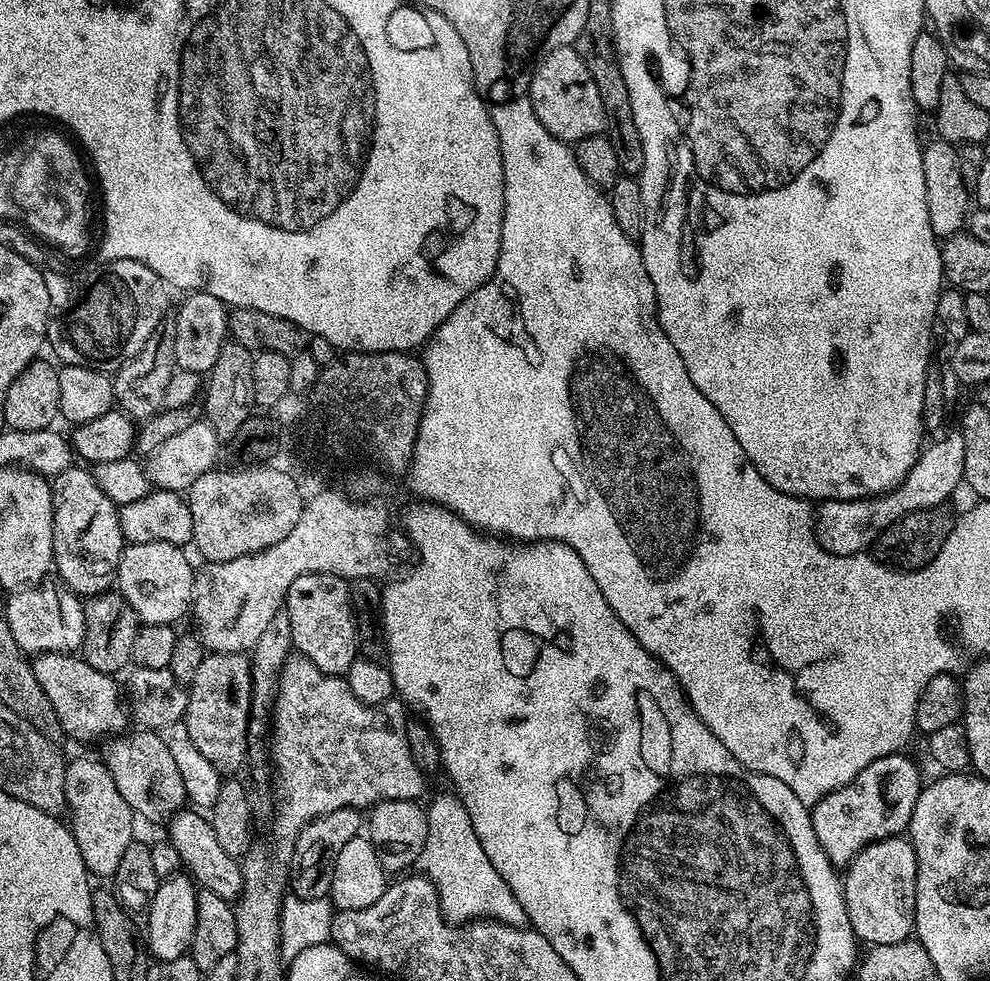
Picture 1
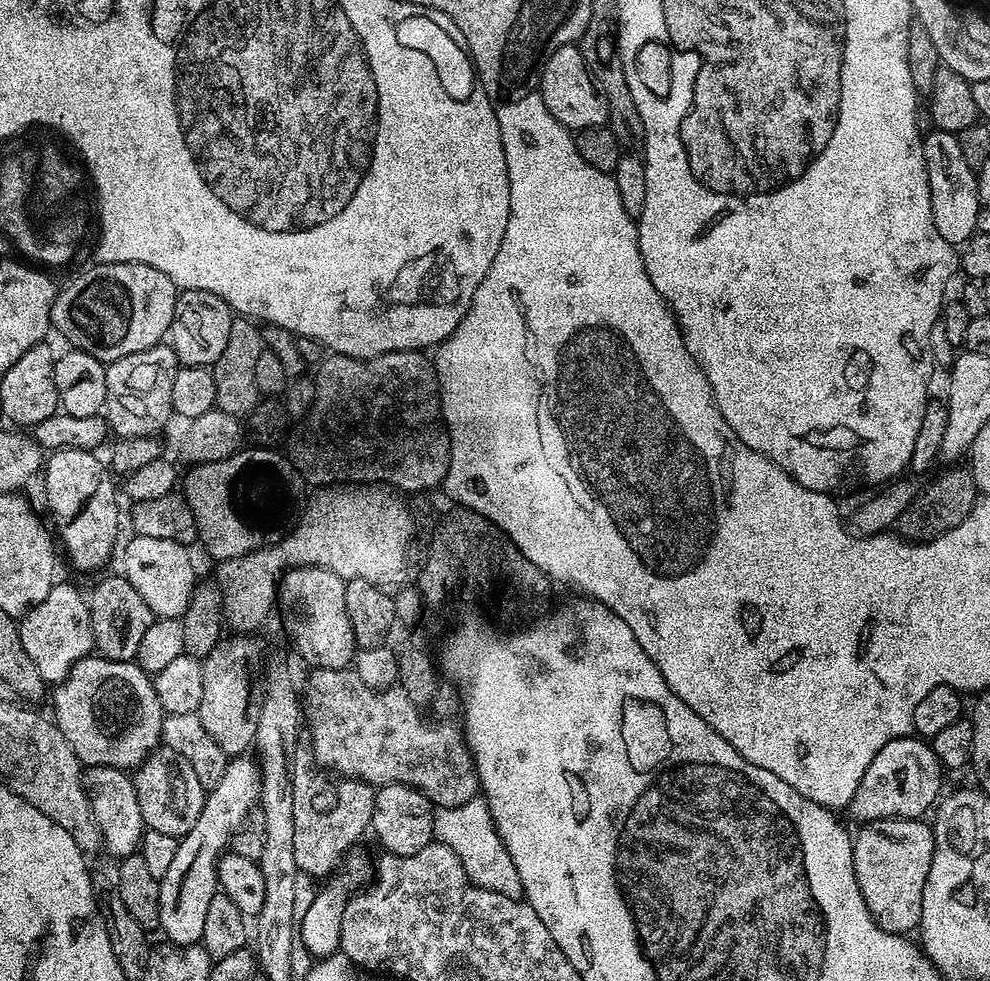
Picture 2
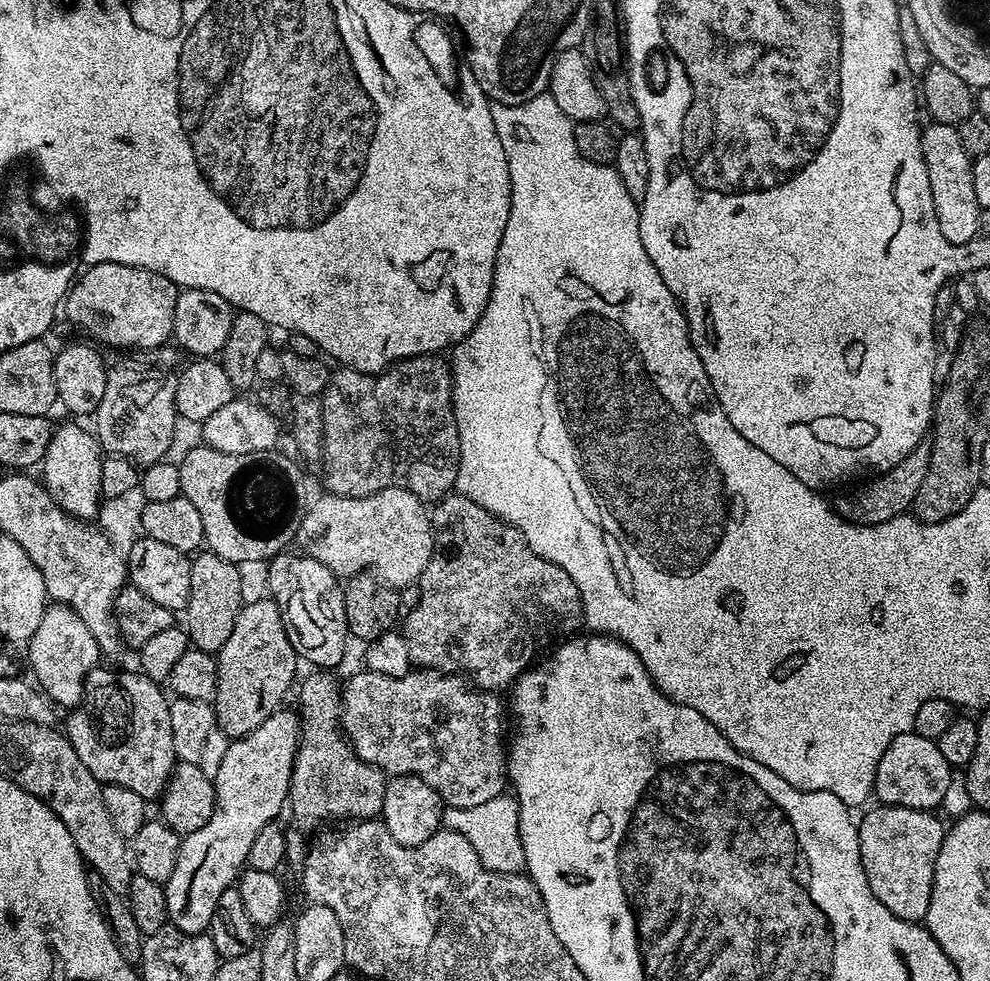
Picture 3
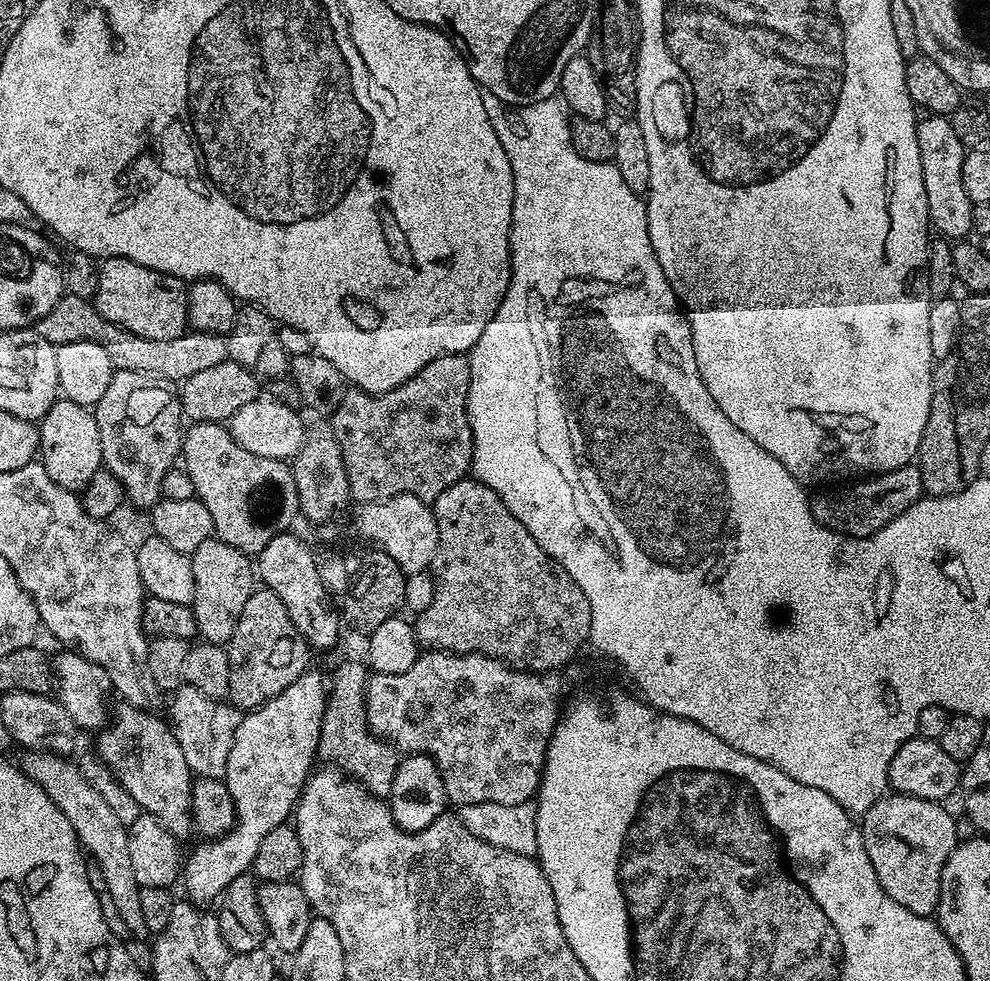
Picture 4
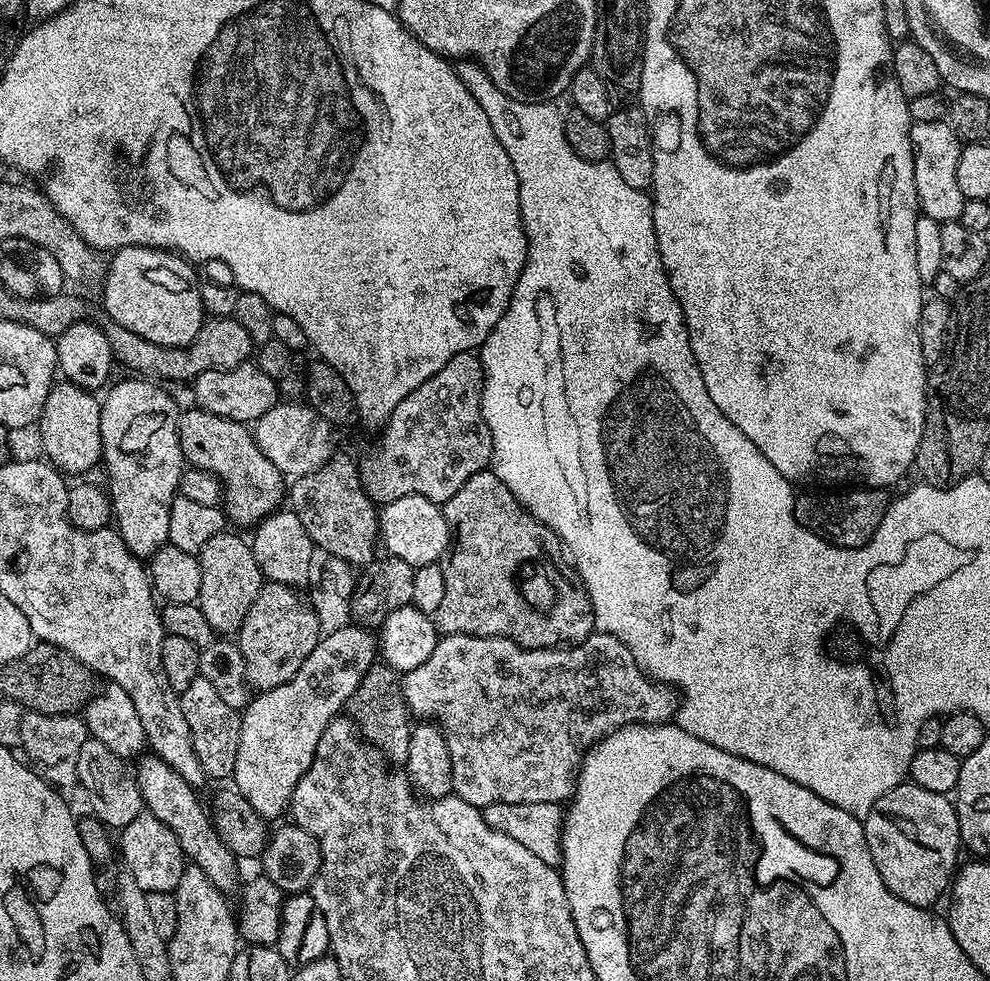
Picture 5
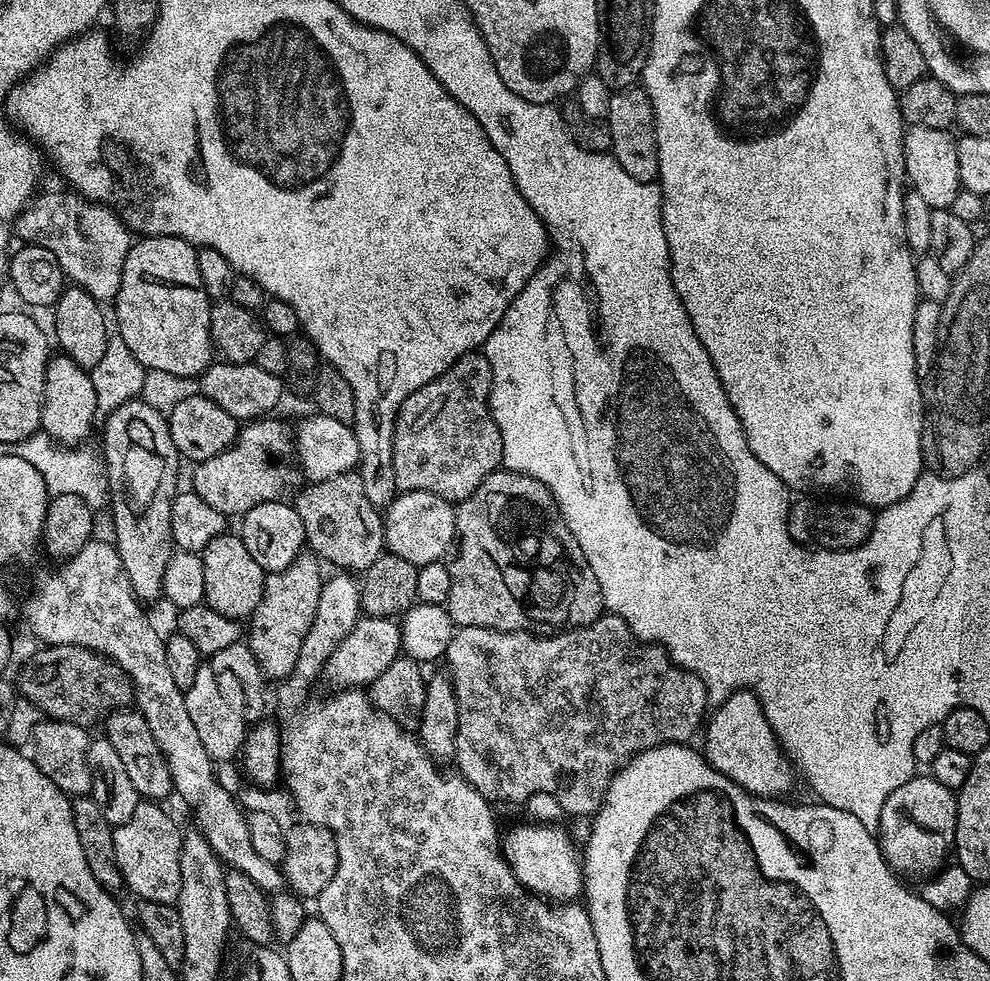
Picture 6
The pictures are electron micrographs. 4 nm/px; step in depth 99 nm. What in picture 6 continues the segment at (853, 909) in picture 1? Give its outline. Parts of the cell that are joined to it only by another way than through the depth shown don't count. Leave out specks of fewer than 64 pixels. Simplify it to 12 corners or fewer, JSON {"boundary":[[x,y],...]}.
{"boundary":[[931,774],[880,811],[880,853],[931,877],[956,842],[956,797]]}

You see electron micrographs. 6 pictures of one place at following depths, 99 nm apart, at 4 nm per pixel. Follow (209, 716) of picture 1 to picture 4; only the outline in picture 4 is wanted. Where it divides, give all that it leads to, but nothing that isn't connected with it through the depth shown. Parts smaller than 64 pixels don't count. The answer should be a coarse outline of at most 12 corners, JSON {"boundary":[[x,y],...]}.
{"boundary":[[250,594],[226,647],[228,700],[262,707],[310,668],[282,598]]}

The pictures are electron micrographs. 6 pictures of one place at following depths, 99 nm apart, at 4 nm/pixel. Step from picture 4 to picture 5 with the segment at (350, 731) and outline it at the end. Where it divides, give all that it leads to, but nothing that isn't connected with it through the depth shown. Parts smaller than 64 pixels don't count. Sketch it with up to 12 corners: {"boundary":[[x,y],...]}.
{"boundary":[[370,665],[346,712],[385,760],[407,765],[401,677]]}

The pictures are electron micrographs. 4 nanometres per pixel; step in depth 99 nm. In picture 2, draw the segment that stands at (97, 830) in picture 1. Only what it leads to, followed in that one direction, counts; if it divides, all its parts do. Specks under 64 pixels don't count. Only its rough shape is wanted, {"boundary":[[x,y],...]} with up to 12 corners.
{"boundary":[[83,773],[103,851],[131,856],[145,834],[133,777]]}

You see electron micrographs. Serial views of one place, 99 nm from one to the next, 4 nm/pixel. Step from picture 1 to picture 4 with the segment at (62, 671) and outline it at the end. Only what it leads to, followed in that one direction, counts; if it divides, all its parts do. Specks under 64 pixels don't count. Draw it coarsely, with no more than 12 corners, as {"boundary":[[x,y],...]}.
{"boundary":[[115,709],[95,755],[175,840],[194,777],[163,715]]}

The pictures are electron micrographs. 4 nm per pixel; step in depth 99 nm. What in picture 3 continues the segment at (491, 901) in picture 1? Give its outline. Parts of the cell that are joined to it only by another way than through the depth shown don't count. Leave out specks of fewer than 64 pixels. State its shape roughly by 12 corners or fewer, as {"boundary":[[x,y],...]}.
{"boundary":[[515,795],[445,807],[486,870],[523,873]]}

